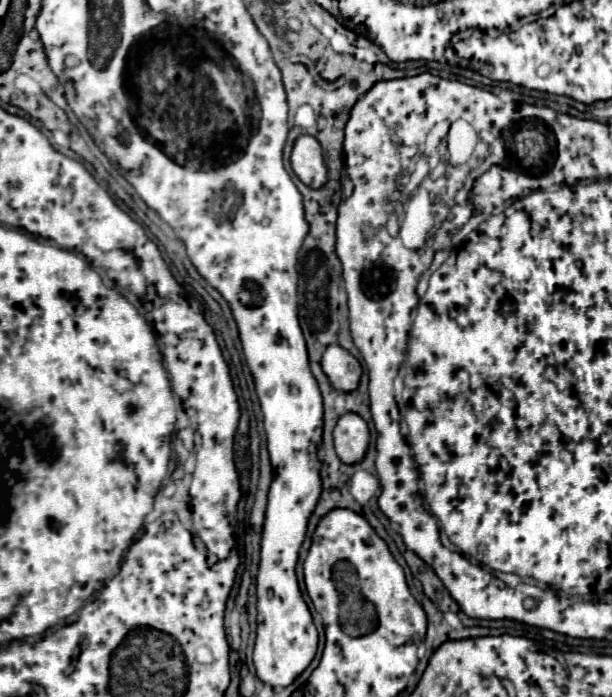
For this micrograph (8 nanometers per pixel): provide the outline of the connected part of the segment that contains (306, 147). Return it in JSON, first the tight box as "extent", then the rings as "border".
{"extent":[292,136,328,188],"border":[[[300,136],[294,144],[292,156],[292,170],[294,174],[310,188],[320,188],[328,180],[328,168],[324,164],[322,148],[314,136]]]}

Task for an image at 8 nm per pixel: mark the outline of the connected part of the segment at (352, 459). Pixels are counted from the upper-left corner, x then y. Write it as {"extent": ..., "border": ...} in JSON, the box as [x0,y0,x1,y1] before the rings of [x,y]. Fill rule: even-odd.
{"extent":[334,412,370,464],"border":[[[354,412],[340,416],[334,428],[334,446],[336,454],[344,464],[356,464],[364,458],[370,444],[368,424]]]}

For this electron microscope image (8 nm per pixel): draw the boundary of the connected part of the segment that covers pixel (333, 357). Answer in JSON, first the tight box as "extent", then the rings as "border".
{"extent":[322,344,362,392],"border":[[[332,344],[326,348],[322,356],[322,368],[336,390],[352,392],[358,388],[362,366],[348,350],[340,348],[338,344]]]}

